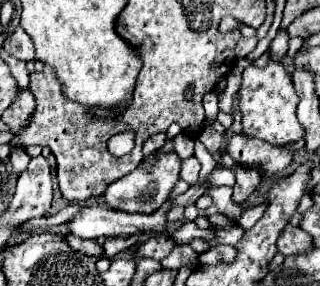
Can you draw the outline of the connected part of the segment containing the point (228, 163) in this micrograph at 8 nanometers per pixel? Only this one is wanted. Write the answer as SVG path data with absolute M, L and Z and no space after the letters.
M224 153L220 159L222 159L222 163L224 163L226 169L232 169L232 171L236 173L236 185L234 185L234 195L232 195L232 199L234 199L234 203L242 205L242 203L256 191L256 187L260 185L262 175L260 175L256 169L236 167L236 165L232 163L232 159L228 159L226 153Z

